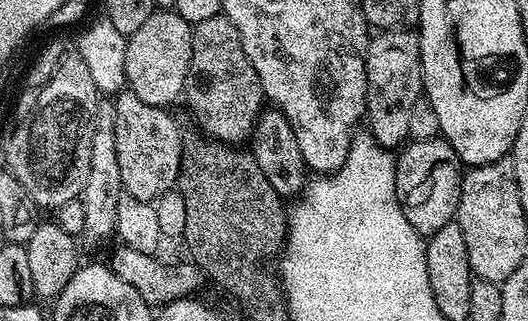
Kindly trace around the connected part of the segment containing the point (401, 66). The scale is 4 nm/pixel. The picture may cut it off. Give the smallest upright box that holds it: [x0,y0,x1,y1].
[363,28,424,147]

